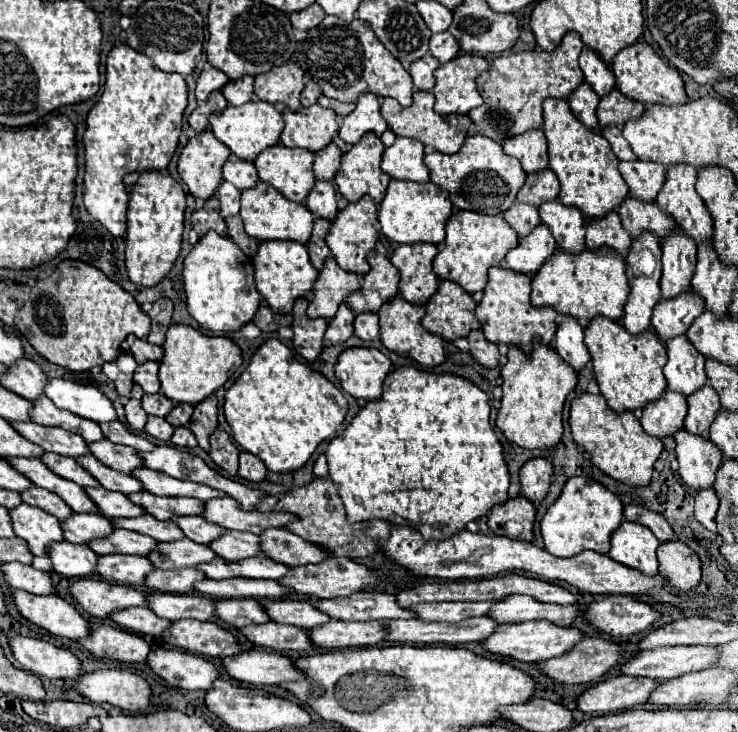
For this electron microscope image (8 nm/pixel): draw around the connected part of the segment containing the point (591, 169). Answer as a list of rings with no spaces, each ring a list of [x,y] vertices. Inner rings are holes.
[[[545,98],[543,120],[543,132],[549,144],[549,168],[561,182],[559,200],[567,206],[577,206],[585,218],[601,218],[615,210],[629,194],[629,188],[625,188],[625,180],[617,170],[619,160],[613,156],[609,142],[599,132],[581,124],[581,120],[573,116],[567,100]]]

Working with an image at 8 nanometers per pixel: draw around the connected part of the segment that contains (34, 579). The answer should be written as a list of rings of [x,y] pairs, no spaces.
[[[19,562],[1,564],[1,572],[5,574],[5,580],[13,588],[27,590],[27,592],[39,594],[39,596],[55,594],[55,586],[53,586],[49,572],[43,572],[43,570],[37,570],[33,566],[25,566],[25,564],[19,564]]]

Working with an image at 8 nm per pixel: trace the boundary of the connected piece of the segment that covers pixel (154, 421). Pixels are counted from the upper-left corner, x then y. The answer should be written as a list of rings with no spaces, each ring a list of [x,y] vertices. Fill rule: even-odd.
[[[149,416],[147,424],[145,424],[145,432],[155,436],[157,440],[167,442],[171,438],[171,434],[173,434],[173,426],[165,418],[161,418],[161,416]]]

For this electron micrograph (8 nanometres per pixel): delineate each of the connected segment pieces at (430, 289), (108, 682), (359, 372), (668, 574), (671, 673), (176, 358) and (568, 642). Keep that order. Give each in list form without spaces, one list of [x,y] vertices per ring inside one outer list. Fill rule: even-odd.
[[[401,244],[391,262],[401,274],[399,296],[411,304],[425,304],[439,286],[437,274],[433,274],[431,262],[437,254],[435,244]]]
[[[99,670],[83,674],[75,688],[95,704],[109,702],[121,710],[139,712],[151,706],[151,686],[127,670]]]
[[[347,348],[339,354],[335,374],[345,392],[357,400],[381,398],[383,380],[391,372],[391,360],[377,348]]]
[[[661,542],[657,548],[659,572],[667,578],[671,588],[691,590],[701,580],[701,560],[685,542]]]
[[[667,646],[643,650],[625,662],[621,672],[629,676],[673,680],[677,676],[715,666],[717,648],[719,646]]]
[[[171,324],[163,344],[163,358],[159,362],[161,392],[177,402],[199,404],[241,366],[241,350],[229,336],[207,336],[187,324]]]
[[[537,620],[537,622],[499,626],[497,632],[493,632],[487,640],[483,640],[483,646],[487,650],[491,650],[493,654],[511,656],[521,662],[539,662],[539,660],[557,658],[557,656],[569,652],[569,648],[575,648],[583,638],[587,638],[587,636],[579,628],[561,628],[555,624],[547,624],[547,620]]]

